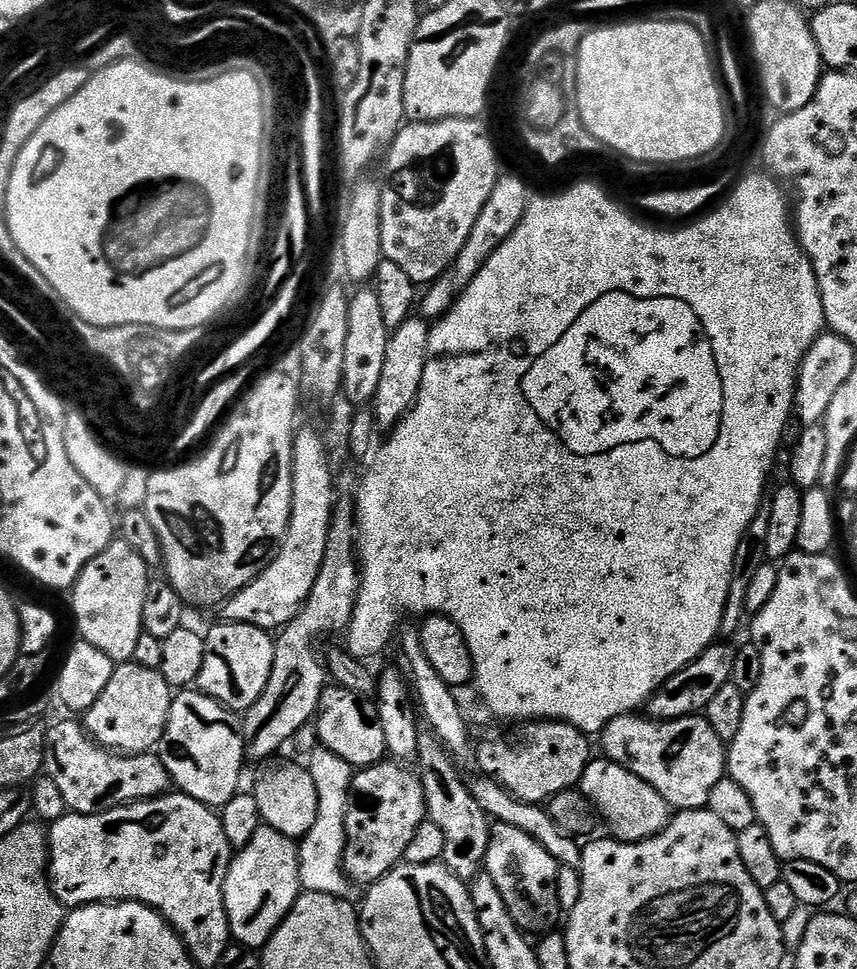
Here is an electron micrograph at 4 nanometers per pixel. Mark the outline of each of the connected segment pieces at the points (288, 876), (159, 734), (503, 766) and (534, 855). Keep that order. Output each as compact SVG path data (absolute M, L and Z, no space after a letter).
M261 826L244 848L233 855L224 879L224 905L228 915L228 925L232 940L249 950L263 949L268 939L276 933L276 928L290 914L294 902L300 897L300 853L295 839L283 836L278 830Z
M120 662L117 663L114 674L110 678L110 682L106 685L106 690L102 690L102 698L98 698L98 702L94 702L94 706L90 706L90 710L83 713L82 723L89 736L92 737L96 743L102 745L102 747L109 749L114 752L119 752L121 754L135 754L137 752L152 752L153 749L157 747L164 739L164 731L168 725L168 719L170 718L170 710L172 709L172 697L174 695L174 690L166 682L166 678L161 672L155 668L147 668L141 664L135 662Z
M537 720L525 723L523 728L524 733L517 740L488 740L481 748L479 745L475 749L474 760L480 763L480 768L484 771L481 773L489 780L499 780L511 796L517 796L527 804L543 805L560 792L576 788L588 761L594 756L594 752L588 749L589 737L561 720Z
M497 823L488 842L488 856L484 867L494 878L494 886L498 886L498 894L502 894L502 902L510 910L516 925L525 933L547 934L561 923L562 909L558 902L558 874L561 865L556 863L547 850L530 834L522 834L514 826Z

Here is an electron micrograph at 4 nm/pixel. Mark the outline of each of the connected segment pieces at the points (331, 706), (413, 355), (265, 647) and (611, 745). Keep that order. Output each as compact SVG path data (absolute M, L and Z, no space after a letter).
M332 686L317 706L314 721L319 743L338 754L338 758L351 764L353 769L369 768L371 764L385 759L388 750L386 734L382 734L382 722L378 718L375 703Z
M411 316L389 335L382 379L372 403L372 413L381 431L388 432L395 428L417 398L425 362L428 359L430 332L431 327L423 317Z
M219 623L204 636L202 670L196 684L205 696L214 698L237 714L244 714L258 702L270 680L276 641L263 628L255 628L249 624Z
M644 714L619 716L606 725L598 740L607 759L638 774L676 810L707 808L710 790L726 776L726 742L700 714L677 720L649 720Z

